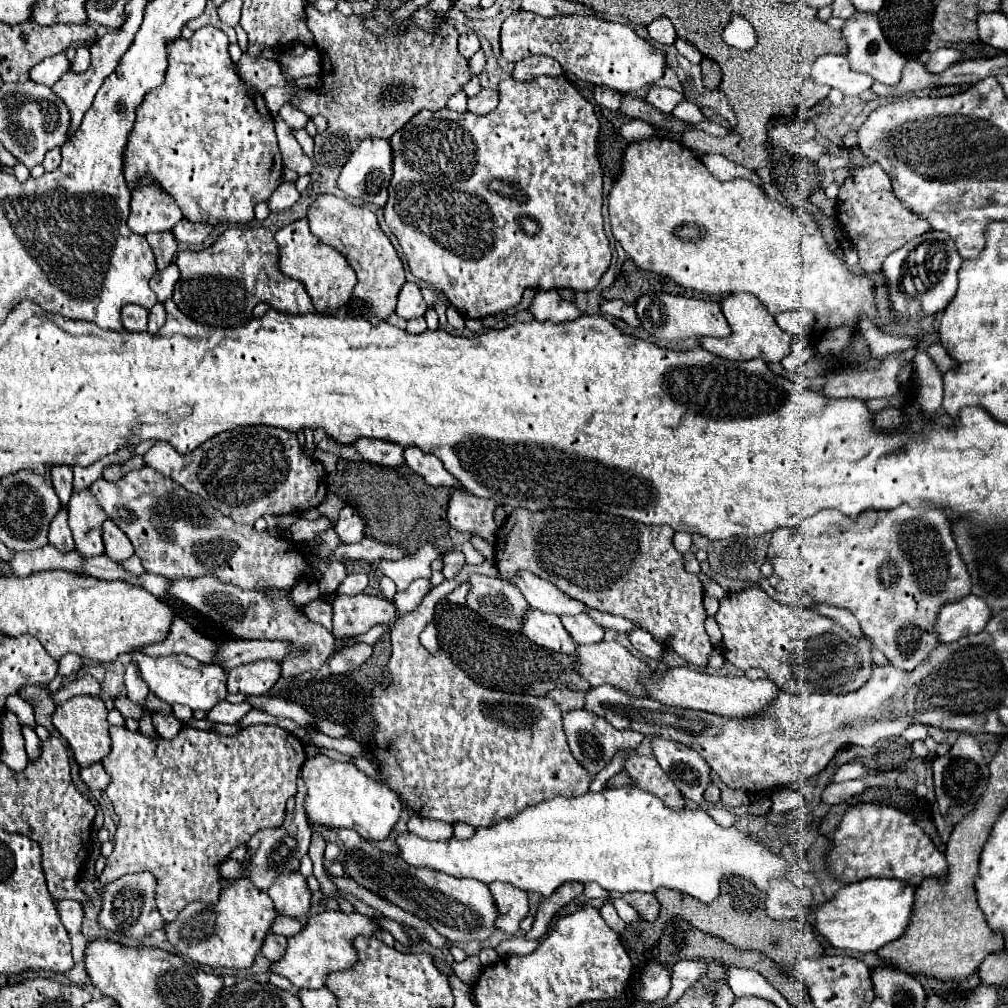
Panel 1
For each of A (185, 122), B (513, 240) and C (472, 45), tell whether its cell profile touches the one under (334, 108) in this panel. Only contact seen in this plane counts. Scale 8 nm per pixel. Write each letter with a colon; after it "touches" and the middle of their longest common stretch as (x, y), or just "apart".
A: touches (245, 82)
B: touches (416, 114)
C: touches (458, 51)

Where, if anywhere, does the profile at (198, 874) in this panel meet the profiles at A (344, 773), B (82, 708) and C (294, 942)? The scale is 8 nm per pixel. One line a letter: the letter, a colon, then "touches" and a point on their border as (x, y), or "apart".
A: touches (301, 766)
B: touches (110, 743)
C: apart

